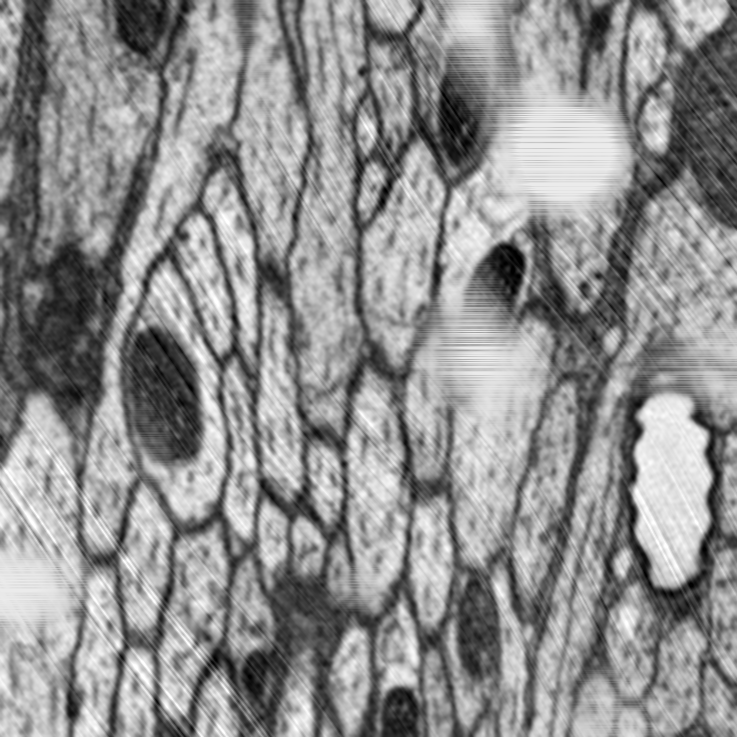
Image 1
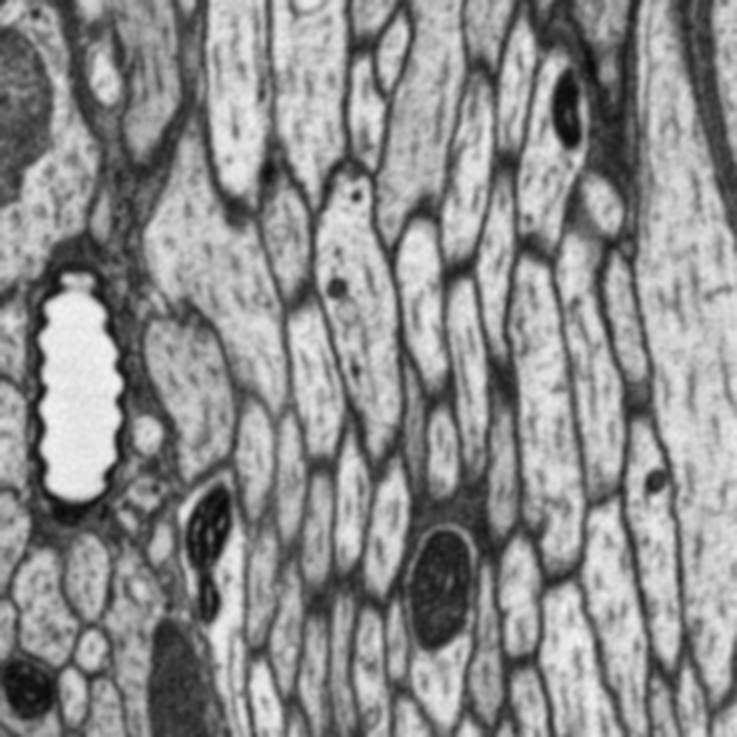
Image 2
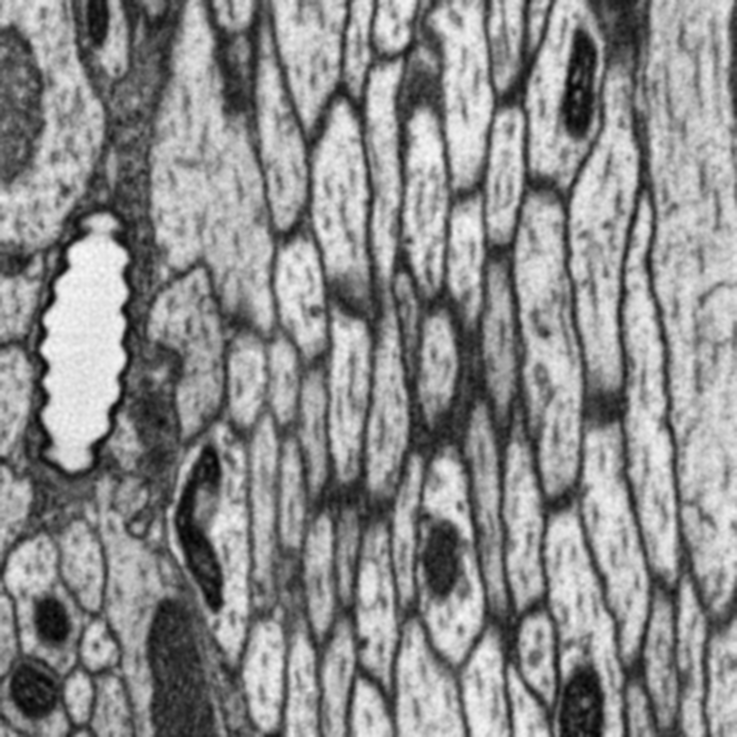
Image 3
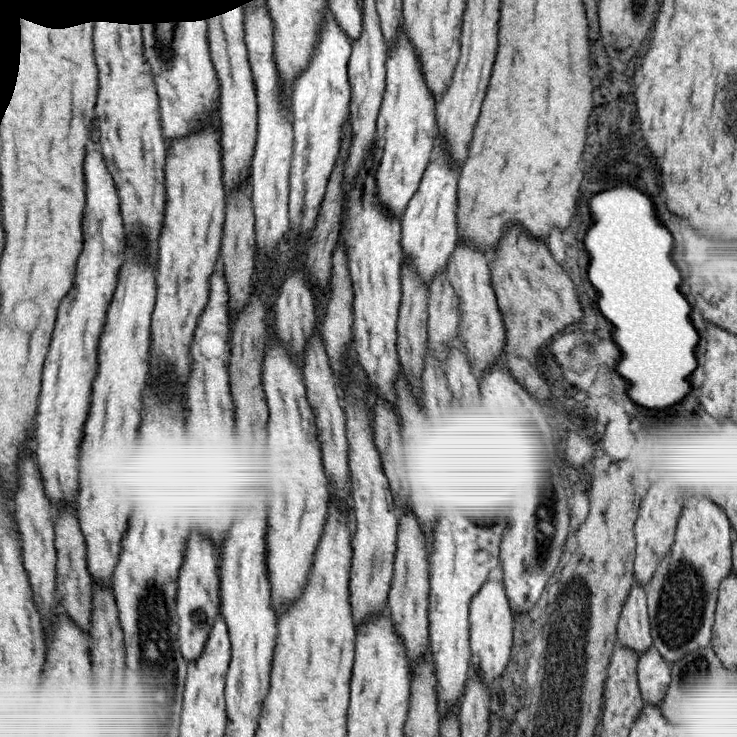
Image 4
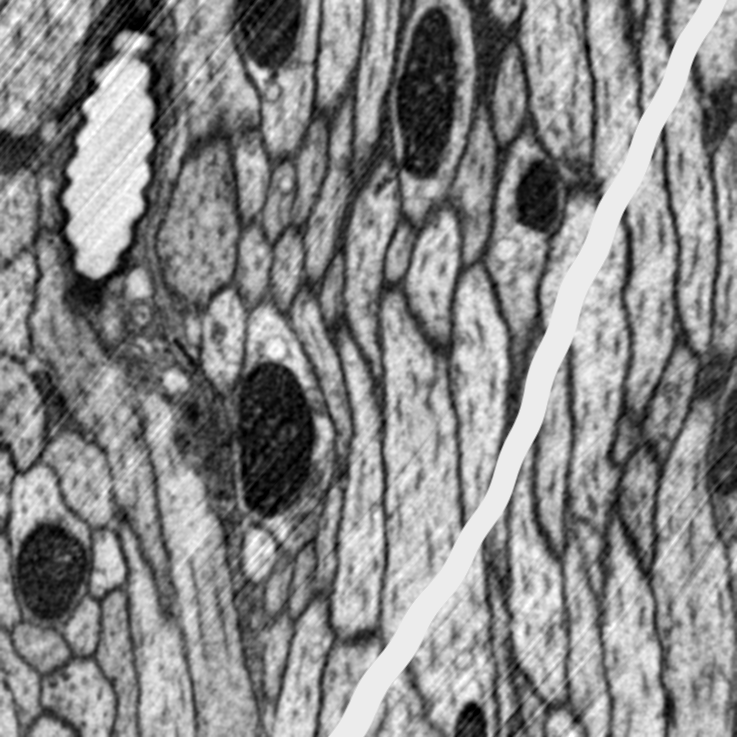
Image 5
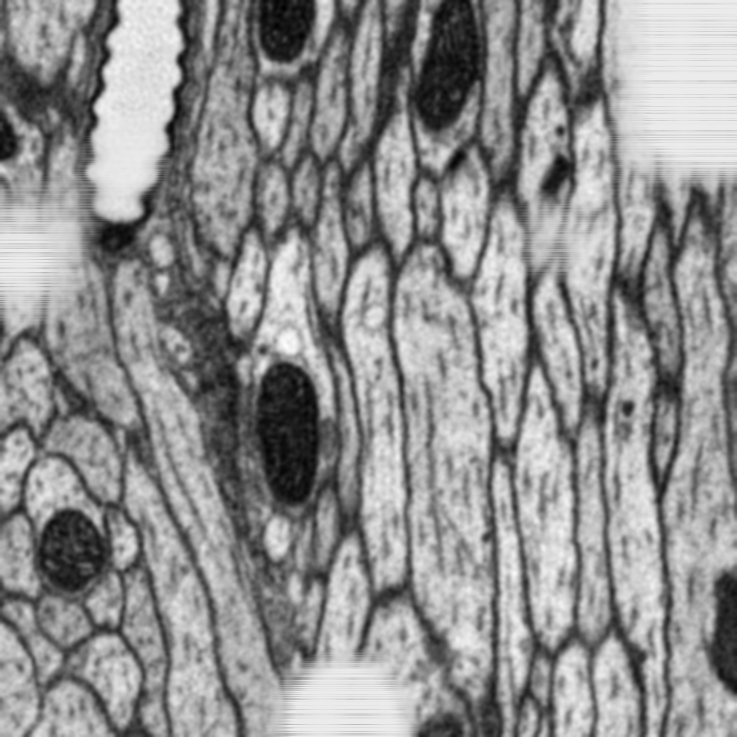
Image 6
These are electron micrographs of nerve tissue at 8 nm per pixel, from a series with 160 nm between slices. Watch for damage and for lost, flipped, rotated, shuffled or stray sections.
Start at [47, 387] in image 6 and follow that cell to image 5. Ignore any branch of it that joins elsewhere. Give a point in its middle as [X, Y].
[15, 417]

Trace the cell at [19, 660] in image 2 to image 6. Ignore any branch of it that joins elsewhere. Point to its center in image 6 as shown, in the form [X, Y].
[67, 623]

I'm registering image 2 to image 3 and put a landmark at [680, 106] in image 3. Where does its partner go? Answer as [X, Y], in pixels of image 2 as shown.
[665, 94]

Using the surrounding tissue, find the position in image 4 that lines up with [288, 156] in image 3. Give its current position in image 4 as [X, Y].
[446, 160]

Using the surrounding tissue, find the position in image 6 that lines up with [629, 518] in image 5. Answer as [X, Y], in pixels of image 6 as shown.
[634, 517]

